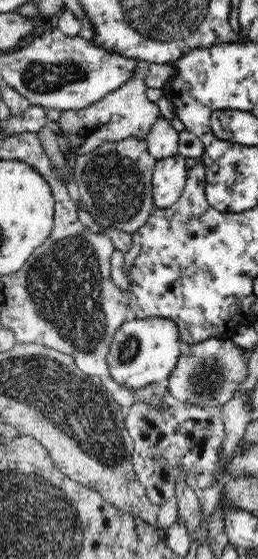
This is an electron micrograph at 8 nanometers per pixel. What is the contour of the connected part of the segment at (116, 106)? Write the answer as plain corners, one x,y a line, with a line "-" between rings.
140,59
134,61
136,64
134,74
116,91
110,92
90,108
62,112
61,119
57,123
63,128
62,141
66,152
72,151
81,155
96,148
103,140
120,140
127,136
138,136
145,140
148,136
152,125
160,117
158,106
146,98
148,86
144,82
151,63

